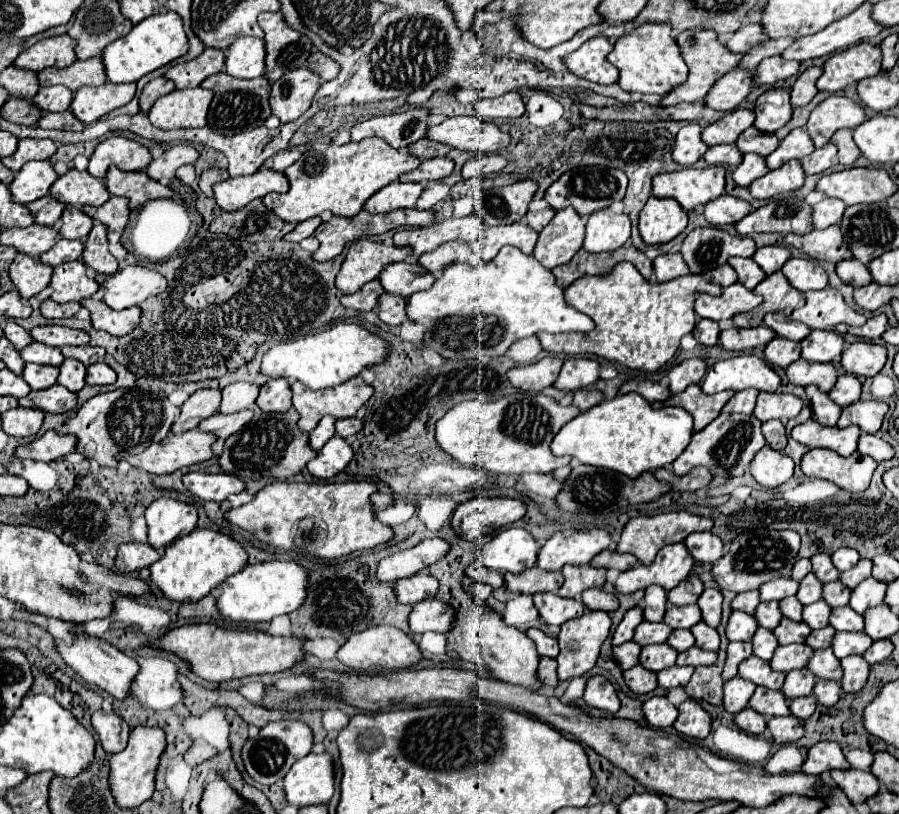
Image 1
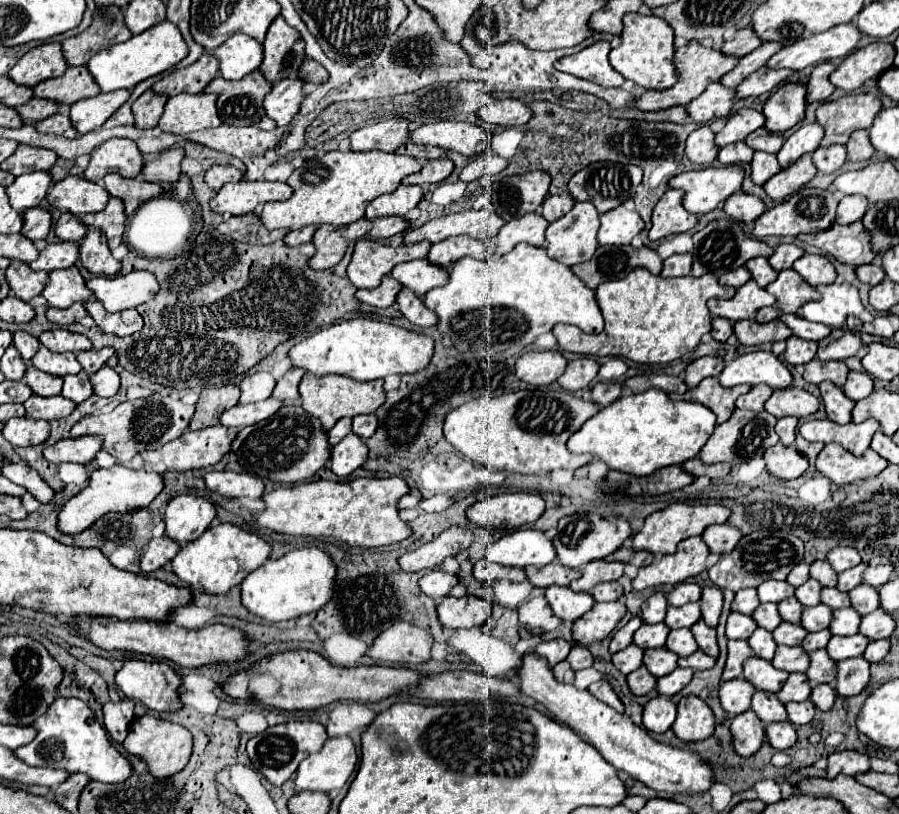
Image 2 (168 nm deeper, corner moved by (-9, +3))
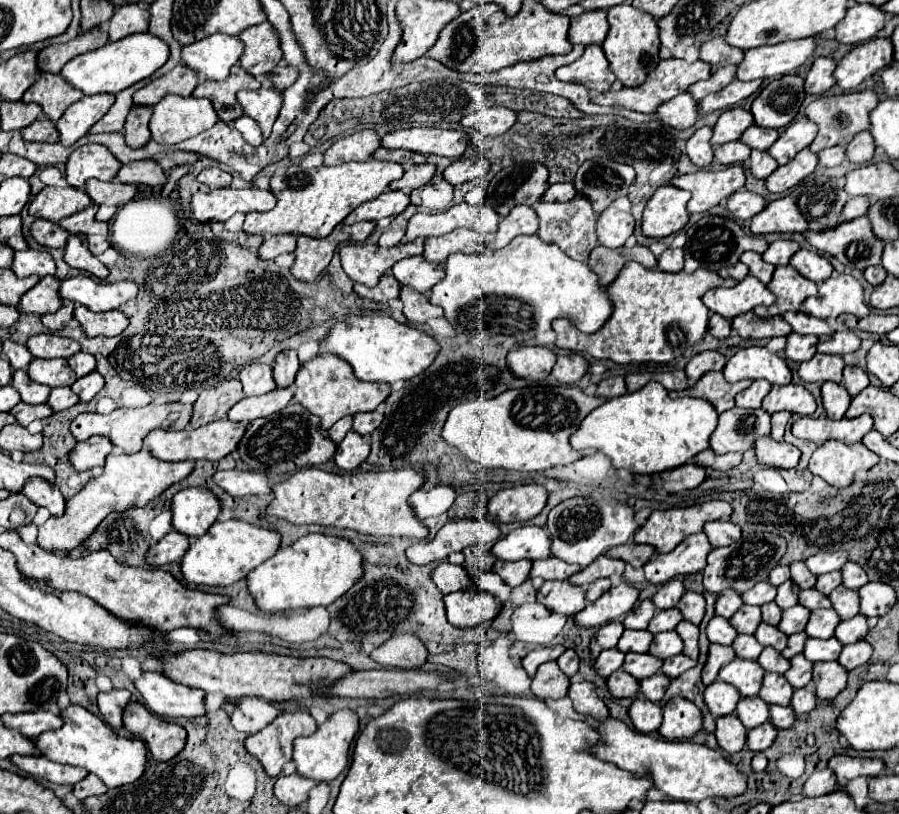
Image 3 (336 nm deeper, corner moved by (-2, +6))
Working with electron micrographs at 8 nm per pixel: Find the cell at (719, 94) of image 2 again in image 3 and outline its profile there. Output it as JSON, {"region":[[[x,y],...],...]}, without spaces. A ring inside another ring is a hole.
{"region":[[[689,93],[677,95],[675,99],[663,103],[657,109],[657,113],[663,125],[675,127],[675,129],[689,129],[701,119],[699,101],[695,101]]]}

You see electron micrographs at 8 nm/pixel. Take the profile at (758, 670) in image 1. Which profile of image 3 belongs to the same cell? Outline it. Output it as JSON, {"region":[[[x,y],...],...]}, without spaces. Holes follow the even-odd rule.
{"region":[[[739,657],[727,663],[719,673],[721,681],[731,683],[745,697],[753,697],[759,693],[763,685],[763,677],[765,677],[765,669],[757,661],[739,659]]]}

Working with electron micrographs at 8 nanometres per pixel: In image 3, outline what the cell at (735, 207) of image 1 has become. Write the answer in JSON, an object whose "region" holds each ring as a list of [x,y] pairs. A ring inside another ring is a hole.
{"region":[[[747,189],[743,191],[735,191],[735,195],[731,195],[727,199],[727,211],[739,219],[751,219],[753,215],[757,215],[761,209],[765,207],[765,199],[761,195],[749,193]]]}

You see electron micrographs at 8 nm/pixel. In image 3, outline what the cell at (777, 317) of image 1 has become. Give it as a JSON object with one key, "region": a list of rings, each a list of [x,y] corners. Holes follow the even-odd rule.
{"region":[[[787,311],[783,315],[783,319],[793,327],[795,333],[799,335],[831,335],[833,329],[823,321],[823,319],[817,319],[817,317],[811,317],[811,315],[805,315],[805,313],[797,313],[797,311]]]}

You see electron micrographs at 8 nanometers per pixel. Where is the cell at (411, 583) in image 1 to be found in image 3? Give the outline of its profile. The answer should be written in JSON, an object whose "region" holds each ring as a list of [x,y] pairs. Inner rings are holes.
{"region":[[[449,561],[439,563],[439,565],[431,571],[431,581],[435,583],[435,587],[437,587],[443,595],[453,593],[453,591],[459,591],[459,589],[465,589],[465,587],[471,583],[467,571],[465,571],[461,565],[451,565]]]}

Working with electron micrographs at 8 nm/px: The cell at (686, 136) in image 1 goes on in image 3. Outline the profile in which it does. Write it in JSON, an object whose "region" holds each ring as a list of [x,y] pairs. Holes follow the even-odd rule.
{"region":[[[701,127],[687,141],[687,155],[697,167],[707,167],[713,161],[713,149],[709,143],[711,135],[713,135],[711,127]]]}

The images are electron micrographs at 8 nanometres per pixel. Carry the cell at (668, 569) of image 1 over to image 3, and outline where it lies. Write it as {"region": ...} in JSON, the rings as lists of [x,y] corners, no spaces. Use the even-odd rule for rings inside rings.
{"region":[[[693,533],[685,537],[671,553],[657,553],[645,563],[645,579],[653,585],[667,583],[677,575],[691,575],[705,567],[711,545],[705,533]]]}

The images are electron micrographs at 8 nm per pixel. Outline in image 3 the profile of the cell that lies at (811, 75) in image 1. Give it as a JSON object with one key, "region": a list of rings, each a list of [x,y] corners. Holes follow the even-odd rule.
{"region":[[[817,57],[813,61],[811,71],[805,77],[805,93],[809,95],[823,95],[827,89],[835,85],[833,81],[835,61],[829,57]]]}

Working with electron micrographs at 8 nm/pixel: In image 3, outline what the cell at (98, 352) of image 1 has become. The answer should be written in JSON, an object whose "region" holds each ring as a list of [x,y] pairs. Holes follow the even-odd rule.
{"region":[[[79,351],[79,353],[75,353],[73,357],[69,357],[67,361],[69,361],[69,365],[71,365],[71,369],[75,371],[77,377],[85,377],[85,375],[89,375],[91,371],[95,371],[95,357],[93,357],[91,353]]]}

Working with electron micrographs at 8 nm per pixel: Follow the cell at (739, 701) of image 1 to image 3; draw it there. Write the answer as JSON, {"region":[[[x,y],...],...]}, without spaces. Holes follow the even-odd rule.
{"region":[[[715,681],[705,689],[705,703],[715,717],[733,713],[739,699],[741,699],[739,691],[725,681]]]}

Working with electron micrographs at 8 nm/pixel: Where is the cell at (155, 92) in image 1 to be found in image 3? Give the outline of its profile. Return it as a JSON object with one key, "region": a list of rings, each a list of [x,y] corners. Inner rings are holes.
{"region":[[[133,105],[127,121],[125,121],[125,139],[129,147],[143,147],[151,139],[149,131],[149,119],[153,115],[153,107],[137,107]]]}

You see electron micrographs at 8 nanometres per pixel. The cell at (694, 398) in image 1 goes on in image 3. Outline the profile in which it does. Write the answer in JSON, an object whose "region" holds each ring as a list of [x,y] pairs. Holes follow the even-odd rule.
{"region":[[[711,371],[703,375],[693,387],[685,389],[681,395],[685,397],[699,397],[709,401],[717,413],[723,413],[727,409],[735,407],[735,395],[743,389],[747,389],[751,381],[737,381],[737,383],[727,383],[721,373]]]}

